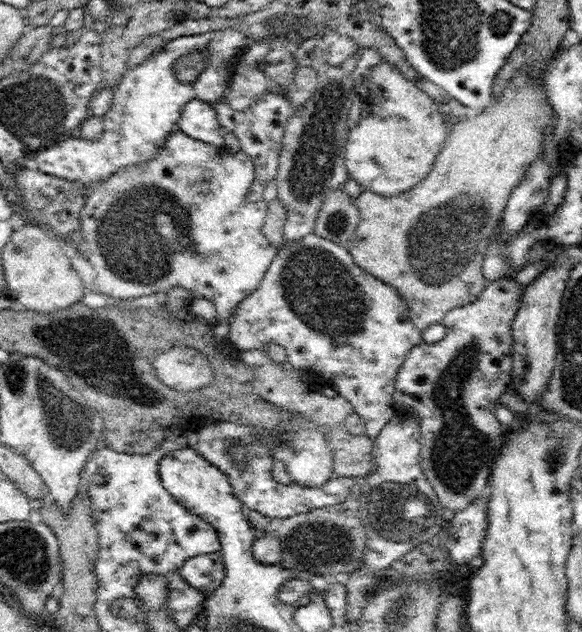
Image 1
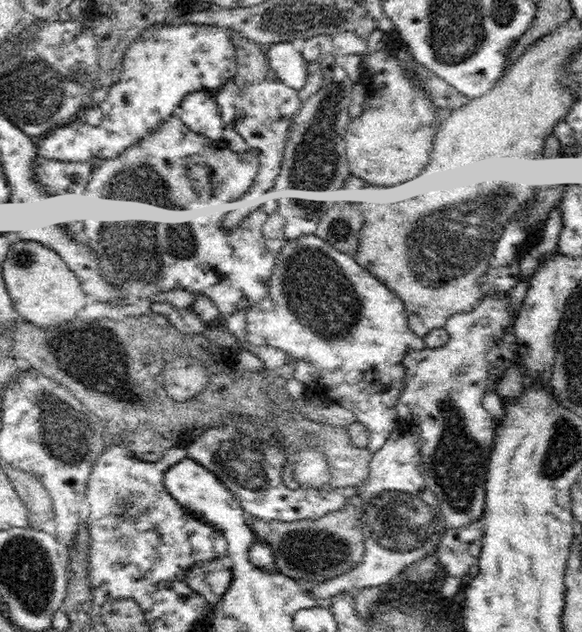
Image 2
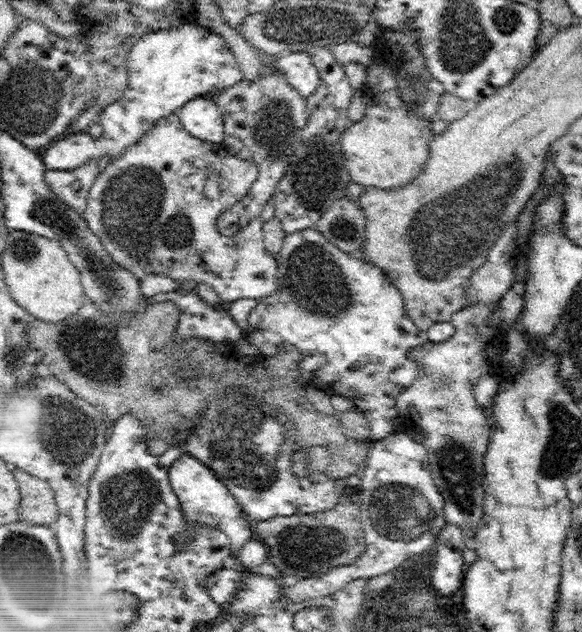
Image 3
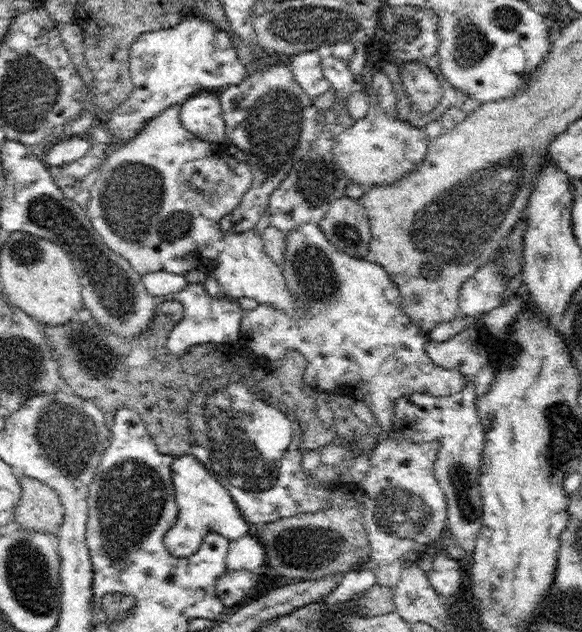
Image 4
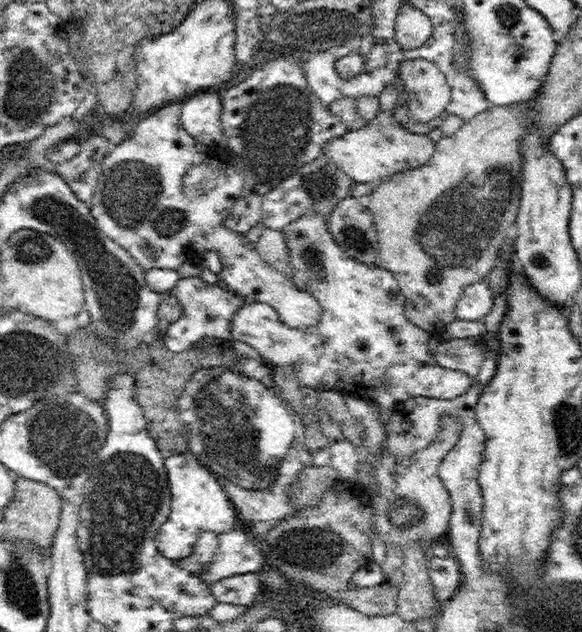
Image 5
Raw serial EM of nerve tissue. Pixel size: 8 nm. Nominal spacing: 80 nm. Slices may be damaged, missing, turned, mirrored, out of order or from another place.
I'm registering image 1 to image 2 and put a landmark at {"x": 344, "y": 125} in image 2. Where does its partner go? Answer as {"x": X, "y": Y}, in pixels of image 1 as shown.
{"x": 344, "y": 131}

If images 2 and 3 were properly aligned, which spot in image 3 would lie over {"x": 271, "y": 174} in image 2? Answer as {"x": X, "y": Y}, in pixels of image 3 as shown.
{"x": 271, "y": 177}

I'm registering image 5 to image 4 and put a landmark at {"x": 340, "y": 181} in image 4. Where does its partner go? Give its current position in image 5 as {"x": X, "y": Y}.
{"x": 345, "y": 181}

